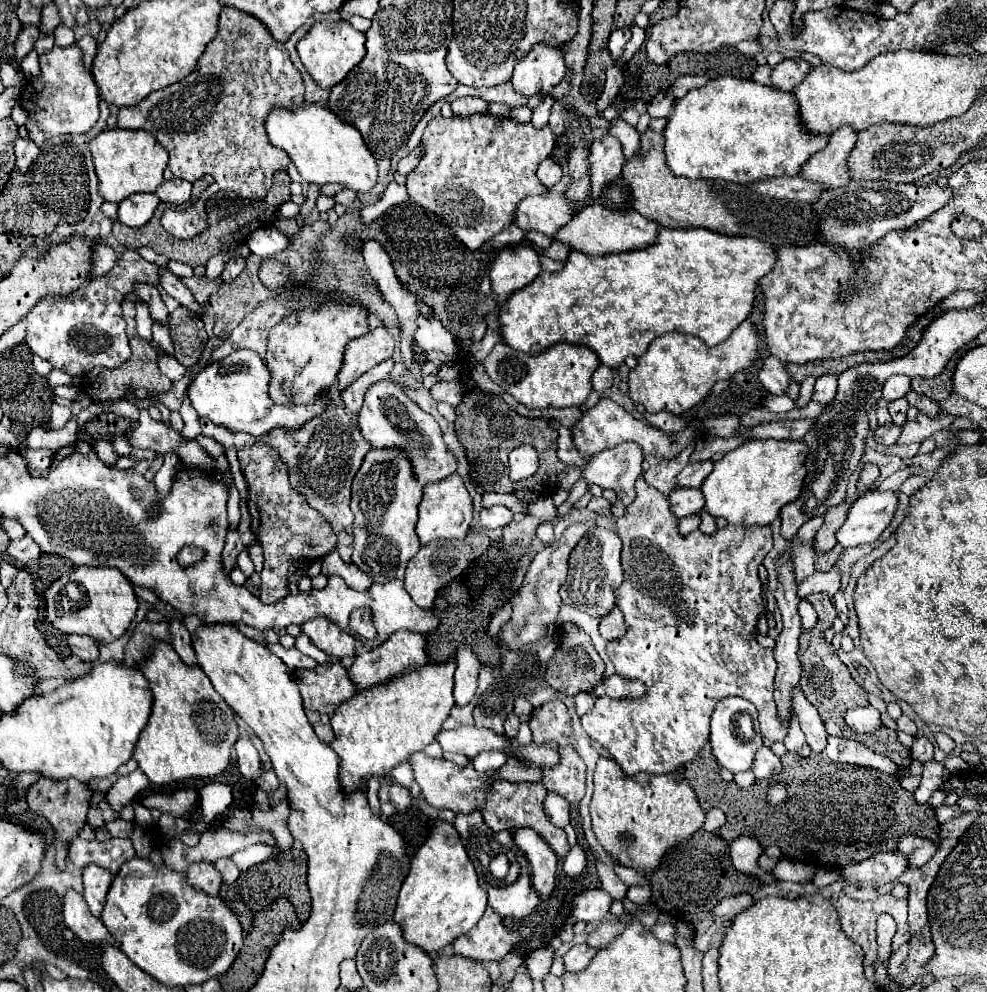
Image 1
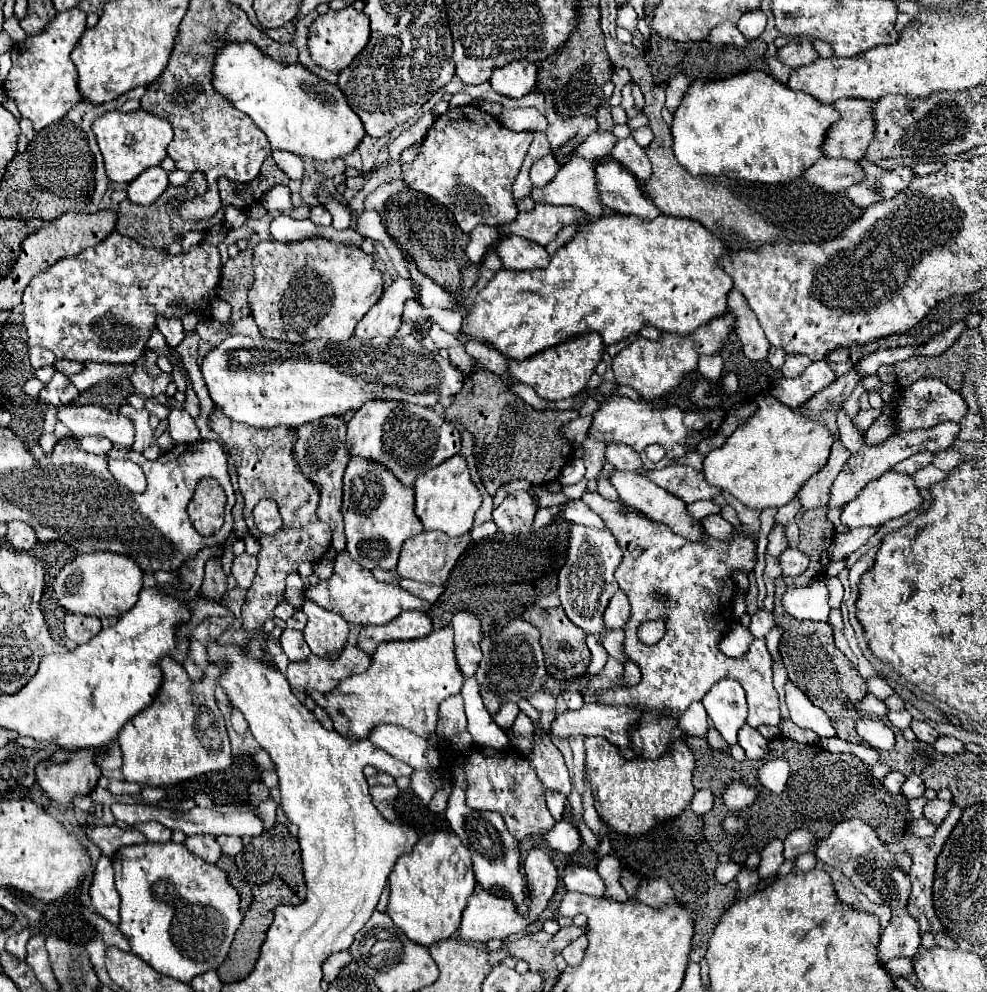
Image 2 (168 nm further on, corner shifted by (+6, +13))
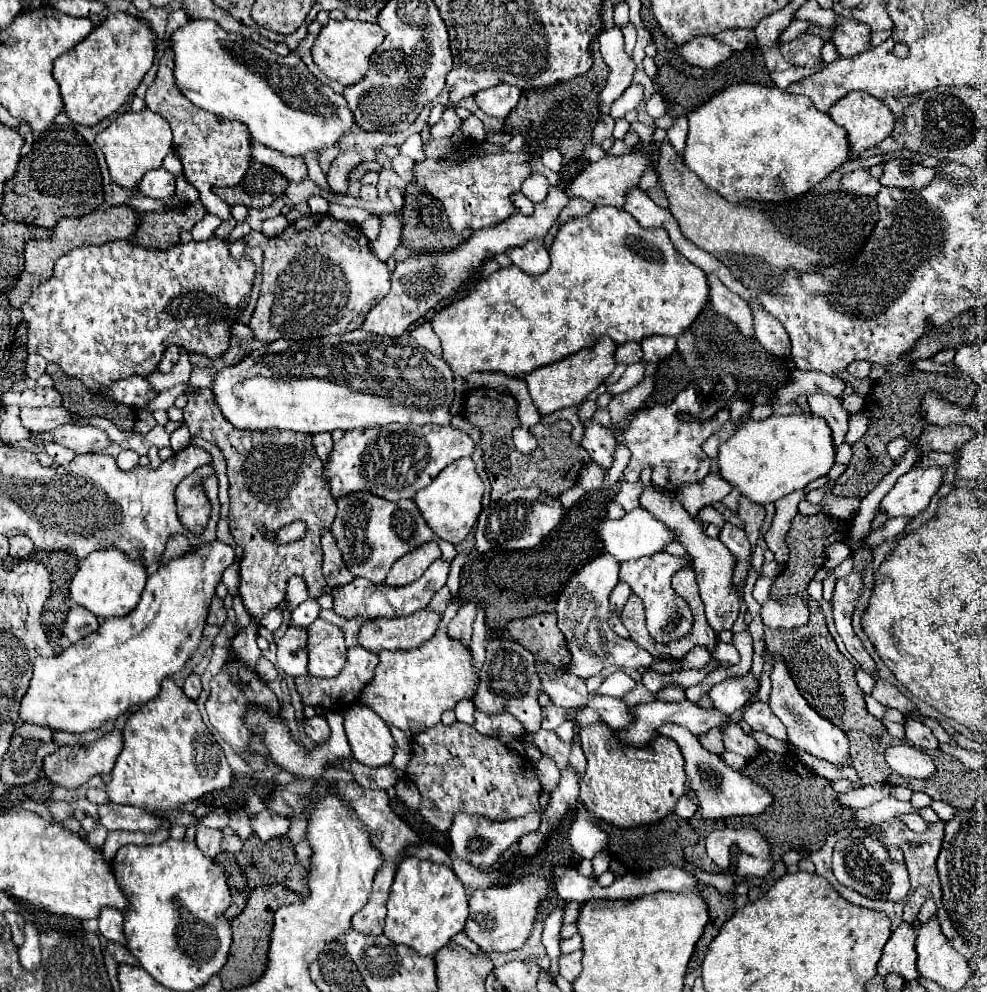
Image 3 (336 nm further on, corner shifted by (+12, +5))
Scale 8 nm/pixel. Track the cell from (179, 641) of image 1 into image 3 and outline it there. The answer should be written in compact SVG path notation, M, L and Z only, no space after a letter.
M192 673L192 675L186 679L186 683L184 683L184 693L186 693L190 699L198 699L200 691L202 691L202 685L200 685L200 677Z

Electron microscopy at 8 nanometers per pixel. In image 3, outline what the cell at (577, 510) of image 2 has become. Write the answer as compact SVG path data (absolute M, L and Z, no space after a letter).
M644 507L632 509L632 511L630 511L624 519L620 519L620 521L604 519L604 521L598 525L596 533L598 533L598 537L602 539L602 543L606 545L606 551L608 551L610 555L614 555L618 563L660 553L660 551L664 551L666 545L678 541L678 539L676 539L676 533L670 531L670 529L668 529L662 521L658 521L654 515L650 515Z

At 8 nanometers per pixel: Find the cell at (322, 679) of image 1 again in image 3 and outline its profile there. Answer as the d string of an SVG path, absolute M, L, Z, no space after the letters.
M356 645L356 647L350 647L347 650L346 665L342 669L342 673L334 679L316 679L312 675L306 675L306 677L300 677L300 679L294 679L296 683L296 689L300 691L300 695L304 697L304 703L306 705L320 705L328 711L344 711L346 707L350 707L354 701L358 701L362 689L372 681L374 677L374 669L378 665L378 655Z

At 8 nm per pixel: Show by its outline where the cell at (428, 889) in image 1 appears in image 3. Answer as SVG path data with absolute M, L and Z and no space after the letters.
M406 857L394 877L384 935L392 943L412 947L420 955L434 955L440 951L456 933L464 929L468 919L468 901L462 881L446 865L422 861L418 857Z

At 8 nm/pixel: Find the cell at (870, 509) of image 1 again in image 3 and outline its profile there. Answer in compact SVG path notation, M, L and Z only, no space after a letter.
M944 467L912 469L896 481L892 491L882 499L880 507L890 517L916 517L928 507L942 483Z

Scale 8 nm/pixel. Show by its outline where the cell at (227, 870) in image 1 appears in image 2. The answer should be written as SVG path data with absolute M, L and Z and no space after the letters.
M220 835L216 841L218 841L218 845L222 847L222 853L224 853L224 855L228 855L228 857L234 857L234 855L238 855L238 853L242 851L242 843L240 843L240 839L238 839L238 837Z

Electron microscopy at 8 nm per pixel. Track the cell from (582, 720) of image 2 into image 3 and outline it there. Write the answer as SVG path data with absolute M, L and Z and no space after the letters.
M682 699L682 701L654 701L654 703L646 703L646 705L636 705L634 711L636 711L636 719L632 723L632 729L616 731L616 735L618 735L618 739L622 739L624 745L636 745L636 747L648 745L658 735L656 727L660 727L662 723L668 723L668 721L688 727L694 735L706 735L712 727L720 727L720 725L730 723L730 717L724 715L722 711L716 711L714 707L704 709L698 703L692 703L690 699Z

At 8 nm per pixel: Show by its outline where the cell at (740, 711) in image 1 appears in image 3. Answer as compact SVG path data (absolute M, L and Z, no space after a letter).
M748 673L748 675L742 675L742 677L732 677L732 679L726 679L718 685L714 685L710 689L710 697L714 701L714 707L718 711L724 711L726 715L732 715L734 711L742 709L752 693L760 687L760 681Z

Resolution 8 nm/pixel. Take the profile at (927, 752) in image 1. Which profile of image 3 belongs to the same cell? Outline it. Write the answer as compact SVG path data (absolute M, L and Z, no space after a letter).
M906 719L904 727L906 727L906 737L912 741L914 747L926 749L926 751L938 749L938 745L940 745L938 739L932 735L932 731L924 723L920 723L916 719Z

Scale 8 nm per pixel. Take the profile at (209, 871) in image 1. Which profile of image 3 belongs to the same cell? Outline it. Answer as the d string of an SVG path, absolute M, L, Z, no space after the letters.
M198 825L198 833L196 833L196 845L208 855L208 857L216 857L220 853L220 843L222 843L222 829L208 829Z

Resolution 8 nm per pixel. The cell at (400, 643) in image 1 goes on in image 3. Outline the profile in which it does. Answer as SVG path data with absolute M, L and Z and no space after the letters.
M420 609L406 617L374 619L360 629L358 643L374 653L382 649L412 649L426 643L438 629L442 613Z

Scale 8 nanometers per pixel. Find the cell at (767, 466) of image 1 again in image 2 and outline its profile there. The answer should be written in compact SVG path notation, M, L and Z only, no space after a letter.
M772 395L756 397L758 411L744 425L738 427L722 447L704 457L704 479L742 501L750 509L782 507L802 487L802 483L826 465L830 455L830 431L818 423L778 403Z

